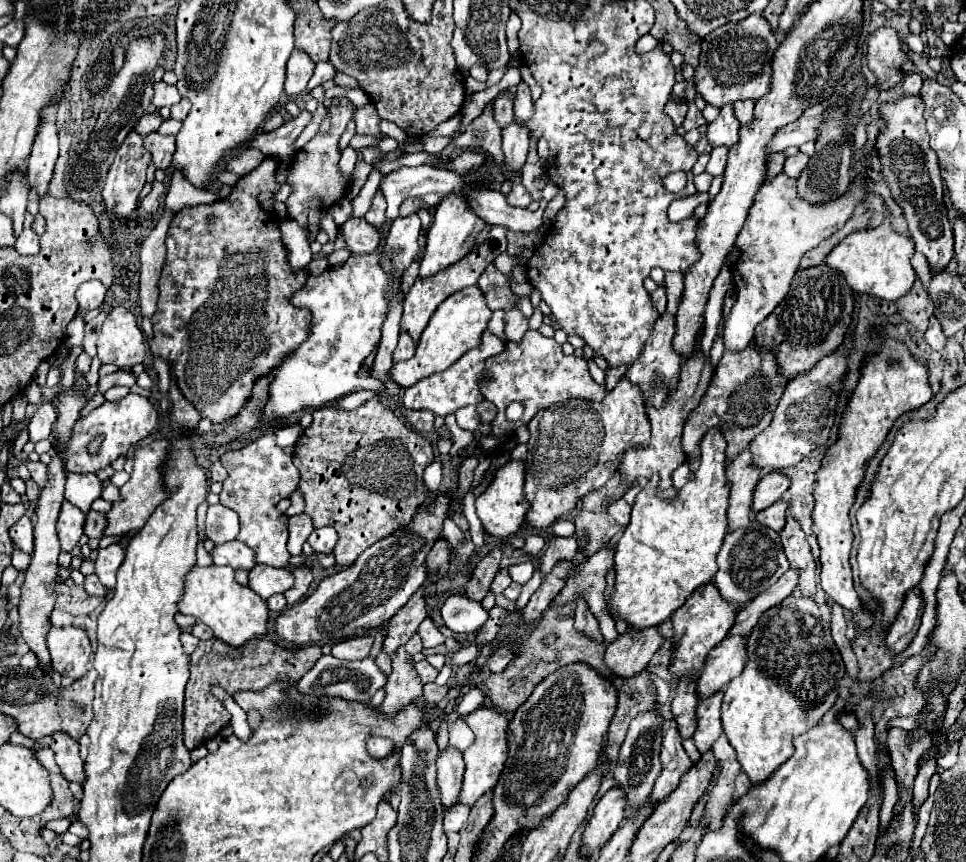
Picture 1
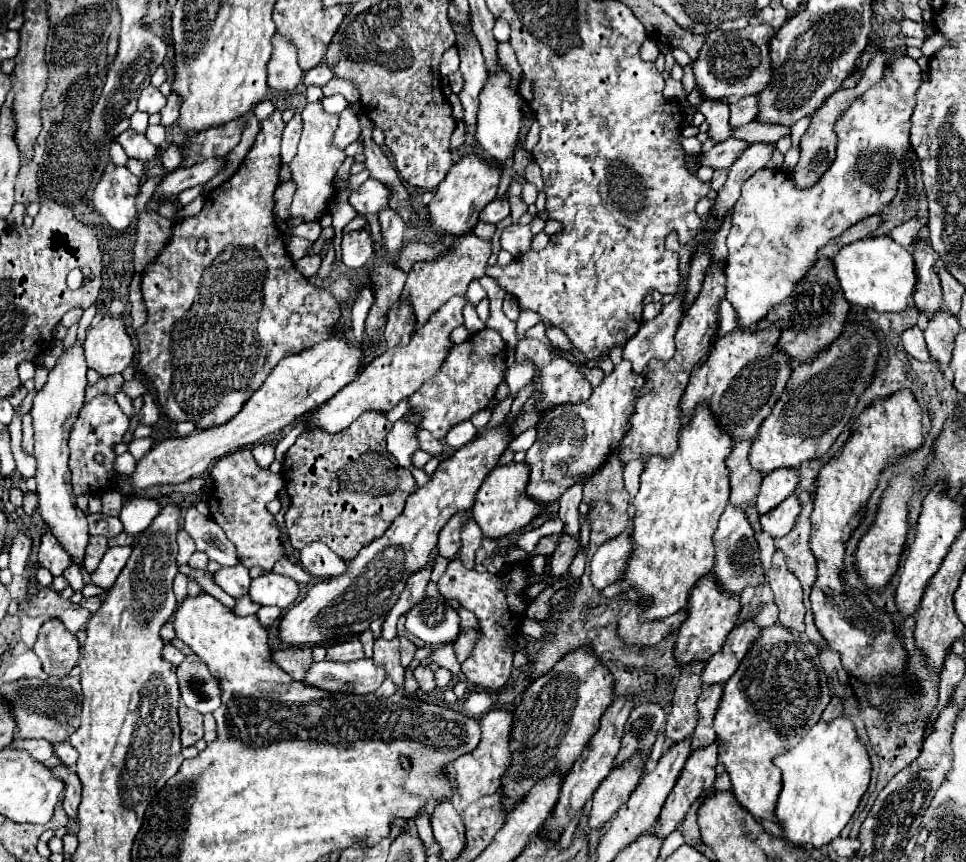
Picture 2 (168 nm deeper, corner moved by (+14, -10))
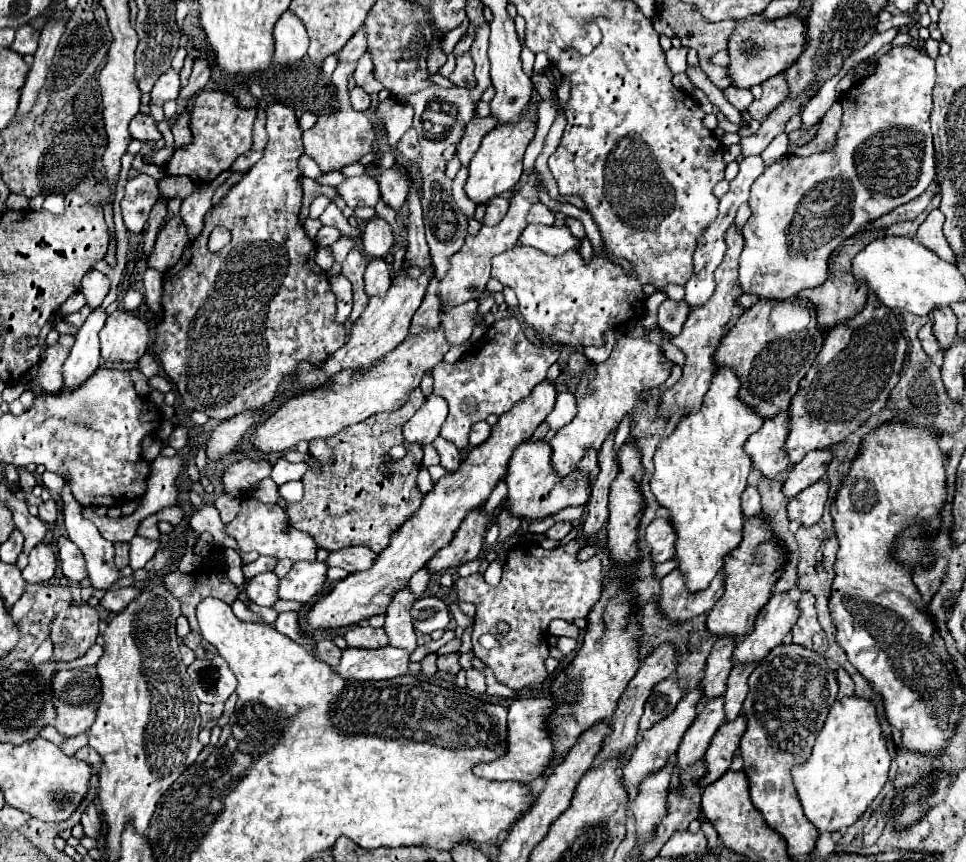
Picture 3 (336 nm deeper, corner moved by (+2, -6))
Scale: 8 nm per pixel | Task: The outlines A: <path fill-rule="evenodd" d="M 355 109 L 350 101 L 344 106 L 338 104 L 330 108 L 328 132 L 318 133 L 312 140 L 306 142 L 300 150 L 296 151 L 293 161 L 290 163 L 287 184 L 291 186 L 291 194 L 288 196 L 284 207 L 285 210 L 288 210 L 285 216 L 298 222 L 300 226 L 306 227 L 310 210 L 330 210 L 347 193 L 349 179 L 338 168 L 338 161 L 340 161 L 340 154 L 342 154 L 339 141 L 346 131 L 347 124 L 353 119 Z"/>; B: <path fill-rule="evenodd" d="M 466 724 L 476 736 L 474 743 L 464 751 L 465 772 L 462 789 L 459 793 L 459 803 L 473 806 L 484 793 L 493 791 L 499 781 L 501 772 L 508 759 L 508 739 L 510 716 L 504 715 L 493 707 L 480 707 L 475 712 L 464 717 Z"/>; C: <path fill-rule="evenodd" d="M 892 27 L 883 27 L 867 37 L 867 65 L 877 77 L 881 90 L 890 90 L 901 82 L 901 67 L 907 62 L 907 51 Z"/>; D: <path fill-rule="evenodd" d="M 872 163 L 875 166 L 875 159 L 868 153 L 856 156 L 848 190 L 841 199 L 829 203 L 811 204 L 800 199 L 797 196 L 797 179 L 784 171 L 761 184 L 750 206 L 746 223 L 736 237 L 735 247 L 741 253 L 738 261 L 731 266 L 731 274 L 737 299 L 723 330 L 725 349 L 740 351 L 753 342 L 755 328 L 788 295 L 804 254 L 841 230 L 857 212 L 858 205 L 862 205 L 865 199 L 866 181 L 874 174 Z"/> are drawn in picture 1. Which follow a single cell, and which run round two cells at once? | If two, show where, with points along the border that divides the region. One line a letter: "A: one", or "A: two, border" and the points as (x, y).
A: one
B: one
C: one
D: one

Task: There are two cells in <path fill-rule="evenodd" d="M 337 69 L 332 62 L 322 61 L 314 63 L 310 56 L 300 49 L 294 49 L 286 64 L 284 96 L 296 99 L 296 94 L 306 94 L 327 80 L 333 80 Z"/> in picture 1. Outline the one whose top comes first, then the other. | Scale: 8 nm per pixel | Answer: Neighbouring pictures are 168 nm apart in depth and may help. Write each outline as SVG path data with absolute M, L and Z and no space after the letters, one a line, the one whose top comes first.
M294 49L286 64L284 96L296 99L296 94L306 94L307 84L314 75L316 63L300 49Z
M317 62L314 69L314 75L307 84L307 92L312 91L314 88L317 88L317 86L321 86L327 80L333 80L337 72L339 71L335 69L332 62Z

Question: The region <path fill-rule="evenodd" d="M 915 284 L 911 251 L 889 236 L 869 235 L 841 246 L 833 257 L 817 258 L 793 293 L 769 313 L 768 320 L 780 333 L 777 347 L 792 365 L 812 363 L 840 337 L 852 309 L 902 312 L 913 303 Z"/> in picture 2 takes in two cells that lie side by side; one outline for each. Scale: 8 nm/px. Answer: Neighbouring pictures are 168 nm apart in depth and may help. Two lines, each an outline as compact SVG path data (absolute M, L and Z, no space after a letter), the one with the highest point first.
M866 236L855 242L841 246L831 257L833 270L840 289L850 303L852 309L871 309L875 312L902 312L913 303L913 291L916 284L914 259L911 251L905 246L893 242L889 236Z
M822 257L817 258L812 268L795 284L793 293L769 313L768 320L780 333L777 347L786 354L789 363L803 365L812 363L840 337L851 310L837 282L831 258Z

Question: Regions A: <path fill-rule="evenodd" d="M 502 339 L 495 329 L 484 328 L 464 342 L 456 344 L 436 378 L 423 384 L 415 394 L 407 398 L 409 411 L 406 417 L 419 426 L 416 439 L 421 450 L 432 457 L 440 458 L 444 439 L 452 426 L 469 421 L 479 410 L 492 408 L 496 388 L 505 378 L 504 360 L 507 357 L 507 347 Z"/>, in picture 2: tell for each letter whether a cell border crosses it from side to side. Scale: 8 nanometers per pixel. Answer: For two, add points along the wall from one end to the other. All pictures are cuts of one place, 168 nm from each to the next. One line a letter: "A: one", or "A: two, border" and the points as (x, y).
A: two, border (419, 429), (426, 429), (443, 442)

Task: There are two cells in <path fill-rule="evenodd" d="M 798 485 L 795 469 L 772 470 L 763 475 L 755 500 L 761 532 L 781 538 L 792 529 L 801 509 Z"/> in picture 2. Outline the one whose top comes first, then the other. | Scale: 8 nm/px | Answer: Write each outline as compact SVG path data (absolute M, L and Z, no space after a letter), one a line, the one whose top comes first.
M795 469L772 470L763 475L755 500L758 515L770 512L788 496L796 494L798 485L799 474Z
M798 494L788 496L786 500L780 502L780 504L778 504L776 508L773 508L773 510L770 510L770 512L759 515L761 532L766 532L766 534L769 534L772 538L785 536L785 534L788 534L788 531L792 529L800 509Z

